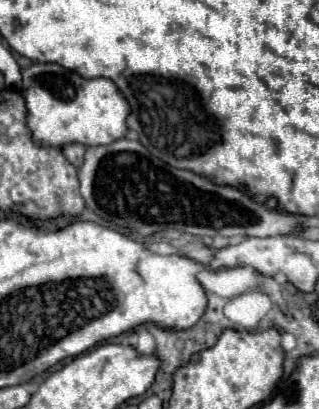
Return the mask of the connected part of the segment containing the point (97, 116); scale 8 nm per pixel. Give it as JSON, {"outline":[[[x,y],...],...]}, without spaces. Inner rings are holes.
{"outline":[[[31,64],[23,70],[23,96],[29,106],[29,128],[33,140],[45,146],[61,148],[65,142],[81,142],[85,146],[105,146],[125,138],[127,116],[131,106],[121,90],[107,78],[83,78],[67,72],[59,64]],[[83,80],[83,84],[81,84]]]}

